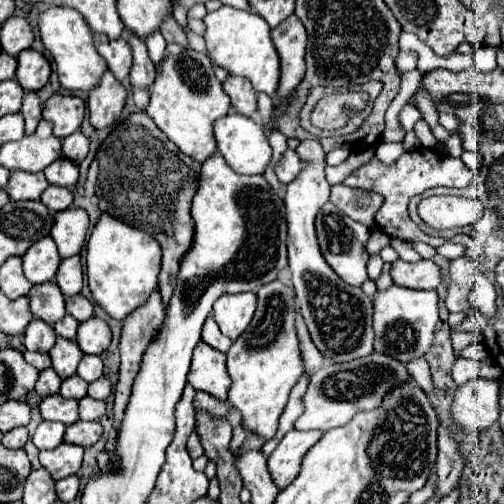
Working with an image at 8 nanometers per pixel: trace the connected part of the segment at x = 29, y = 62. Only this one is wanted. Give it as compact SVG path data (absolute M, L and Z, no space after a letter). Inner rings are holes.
M34 48L20 52L18 68L16 68L16 82L26 92L38 92L50 78L50 62L46 56Z

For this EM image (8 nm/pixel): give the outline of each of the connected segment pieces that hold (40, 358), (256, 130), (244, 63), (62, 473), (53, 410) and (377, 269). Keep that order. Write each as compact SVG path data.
M24 352L24 360L28 364L32 364L34 368L38 368L38 370L50 368L50 356L42 354L42 352Z
M228 114L220 120L216 120L214 124L214 136L216 136L216 144L220 154L226 158L226 162L232 166L234 172L238 174L264 174L264 170L268 168L270 160L272 160L272 148L268 144L264 126L254 122L248 116L242 114Z
M222 6L204 16L206 24L206 48L210 58L222 66L228 74L244 76L252 82L256 92L264 92L270 98L276 96L278 82L280 82L280 58L270 38L270 26L258 14L248 10L238 10L230 6Z
M62 442L54 450L42 450L40 464L52 474L54 480L62 480L62 478L68 478L80 470L82 454L84 454L84 450L80 446Z
M60 394L46 396L40 402L40 412L44 420L56 420L70 426L78 420L78 402L74 398L62 398Z
M376 254L376 256L370 256L368 260L368 278L370 280L378 280L380 274L382 274L382 258Z

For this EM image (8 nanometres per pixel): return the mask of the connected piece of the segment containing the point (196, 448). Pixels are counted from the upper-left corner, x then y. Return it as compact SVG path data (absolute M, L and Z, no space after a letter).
M192 432L190 438L188 438L188 452L190 452L190 458L192 460L196 460L198 456L204 456L204 448L202 448L200 438L198 438L196 432Z

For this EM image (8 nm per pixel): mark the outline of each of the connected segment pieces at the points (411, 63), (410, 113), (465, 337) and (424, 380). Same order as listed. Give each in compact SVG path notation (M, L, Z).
M400 52L398 58L396 58L396 68L398 68L400 74L416 70L416 60L414 60L414 56L410 56L410 52Z
M412 104L408 106L404 106L402 108L402 112L400 112L400 124L402 124L402 128L408 132L408 130L412 130L414 128L414 124L420 120L422 116L420 116L420 112L418 112L418 108L414 108Z
M453 329L450 330L451 343L456 358L459 357L459 353L462 349L473 342L482 342L484 337L478 330L477 332L457 332Z
M414 360L414 362L406 364L406 368L412 374L414 382L424 390L424 394L430 396L430 398L434 398L436 394L434 394L434 388L432 388L432 376L430 376L428 362L426 360Z

